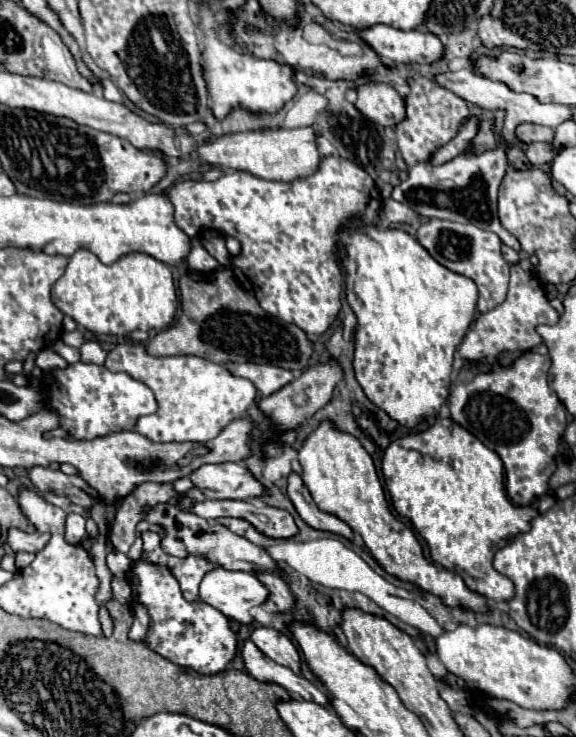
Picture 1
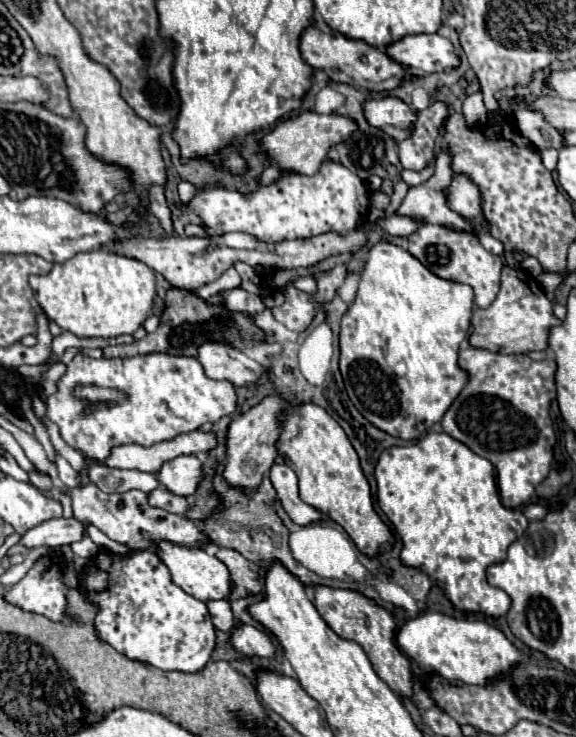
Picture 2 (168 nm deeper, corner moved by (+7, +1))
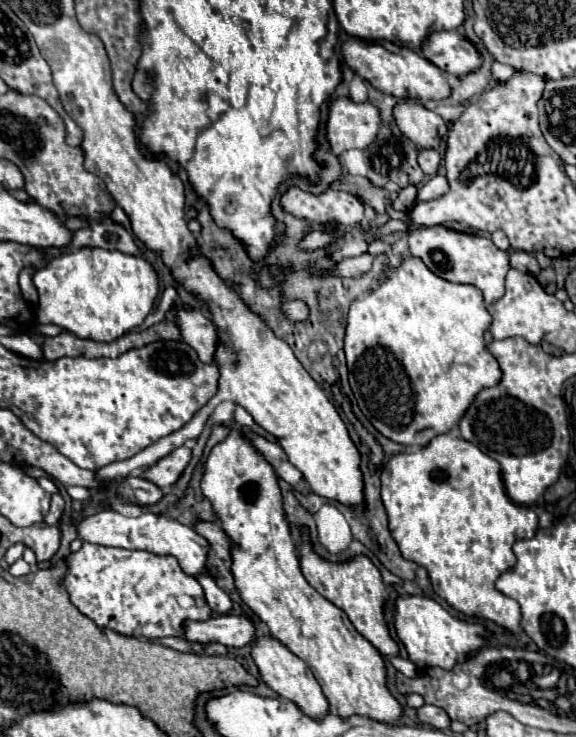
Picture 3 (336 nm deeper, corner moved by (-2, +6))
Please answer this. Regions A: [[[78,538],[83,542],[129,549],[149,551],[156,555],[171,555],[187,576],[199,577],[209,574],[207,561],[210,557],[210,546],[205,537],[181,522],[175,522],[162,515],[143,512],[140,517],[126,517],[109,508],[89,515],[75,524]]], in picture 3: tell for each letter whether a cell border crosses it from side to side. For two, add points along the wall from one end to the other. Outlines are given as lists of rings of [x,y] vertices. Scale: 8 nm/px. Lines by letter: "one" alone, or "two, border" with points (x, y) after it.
A: one

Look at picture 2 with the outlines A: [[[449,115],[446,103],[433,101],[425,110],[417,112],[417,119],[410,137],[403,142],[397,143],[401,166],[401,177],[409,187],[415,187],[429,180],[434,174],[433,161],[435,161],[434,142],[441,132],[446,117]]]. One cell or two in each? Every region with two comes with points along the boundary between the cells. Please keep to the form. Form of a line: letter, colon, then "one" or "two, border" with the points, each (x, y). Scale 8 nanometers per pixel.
A: two, border (431, 164), (427, 164), (419, 171), (403, 169)

